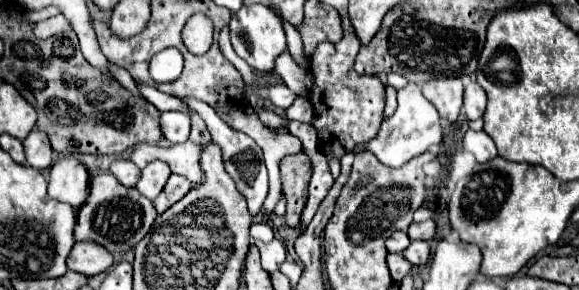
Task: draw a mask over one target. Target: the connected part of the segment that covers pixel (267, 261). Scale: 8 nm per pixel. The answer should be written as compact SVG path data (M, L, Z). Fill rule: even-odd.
M273 238L271 242L255 242L255 246L259 248L261 252L261 266L273 274L275 270L279 270L279 266L285 262L285 256L287 256L287 250L283 246L281 240Z

